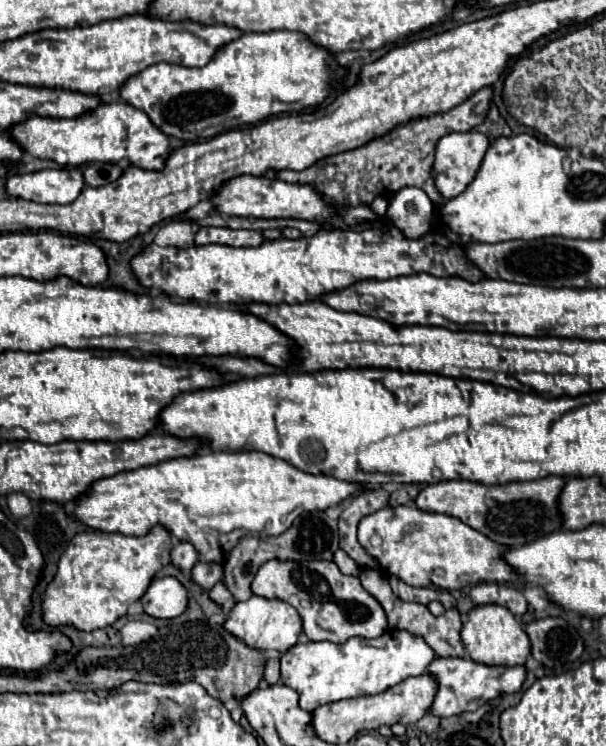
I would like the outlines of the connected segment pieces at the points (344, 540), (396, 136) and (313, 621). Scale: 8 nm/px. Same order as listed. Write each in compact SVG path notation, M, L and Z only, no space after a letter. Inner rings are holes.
M382 487L366 489L360 495L352 497L344 507L338 527L340 527L340 549L344 549L360 569L378 569L378 561L360 545L358 541L358 523L362 517L388 507L388 493Z
M490 87L480 89L470 99L452 107L446 113L434 113L430 117L420 117L420 119L402 123L402 135L394 129L394 131L386 133L384 137L380 137L376 141L370 141L370 143L366 143L358 149L326 157L326 159L318 161L316 165L304 169L304 171L290 171L290 169L280 171L278 179L288 181L288 183L314 185L320 195L324 195L328 201L334 201L334 203L340 203L340 205L346 205L346 203L350 203L350 205L358 205L358 203L370 205L372 199L378 197L378 195L390 197L396 191L400 191L402 187L414 185L414 187L424 189L436 207L442 207L444 199L442 199L440 191L436 189L436 179L434 179L434 173L432 173L436 143L446 133L470 131L478 123L482 123L486 113L488 113L490 99L492 99L492 89ZM394 169L396 169L396 181L392 179Z
M266 561L252 581L252 593L266 599L282 599L296 607L310 641L344 643L350 637L372 639L388 629L382 605L362 587L358 577L340 573L332 561L312 561L312 575L308 561ZM302 601L310 601L310 605L304 605Z

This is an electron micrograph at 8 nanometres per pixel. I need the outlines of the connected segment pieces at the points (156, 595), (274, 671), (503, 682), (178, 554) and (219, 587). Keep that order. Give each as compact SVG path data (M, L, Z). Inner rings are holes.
M160 577L150 583L140 601L146 605L146 615L156 619L172 619L186 609L188 593L176 577Z
M266 659L264 663L264 681L268 685L276 685L280 681L280 659Z
M436 657L430 667L428 673L432 673L438 679L438 695L434 699L432 711L438 717L452 717L452 715L460 715L464 711L476 711L478 707L482 707L486 701L496 699L504 693L516 693L522 689L524 679L526 679L526 667L518 665L518 667L502 667L502 665L482 665L472 661L470 657Z
M176 543L170 551L172 555L172 565L180 571L190 571L194 567L194 563L198 561L198 551L190 545L190 543Z
M216 583L212 589L210 589L210 599L214 601L214 603L218 603L218 605L222 605L222 603L226 603L232 595L230 595L230 591L226 591L226 587L222 585L222 583Z

